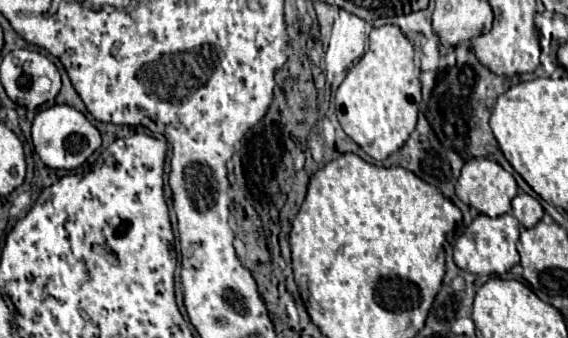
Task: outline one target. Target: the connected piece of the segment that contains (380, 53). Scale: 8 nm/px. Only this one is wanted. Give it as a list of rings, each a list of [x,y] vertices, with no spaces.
[[[383,18],[374,20],[373,25],[374,27],[382,26],[382,28],[374,28],[374,30],[370,32],[370,48],[368,48],[368,52],[362,56],[362,60],[348,72],[348,76],[346,76],[344,82],[340,84],[340,88],[338,88],[338,92],[336,92],[336,114],[338,114],[338,122],[340,122],[342,130],[344,130],[370,158],[382,162],[382,160],[386,160],[390,154],[394,154],[396,150],[400,150],[400,148],[404,146],[404,142],[408,140],[408,136],[410,136],[410,134],[414,132],[414,128],[416,128],[418,104],[420,104],[420,70],[414,66],[414,48],[412,48],[412,44],[408,42],[408,38],[402,34],[402,30],[400,30],[398,26],[383,26]]]

